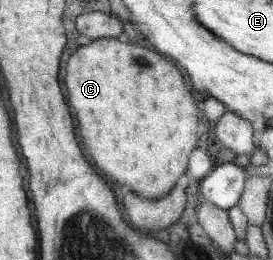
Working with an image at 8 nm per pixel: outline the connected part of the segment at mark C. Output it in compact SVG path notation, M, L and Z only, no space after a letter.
M103 37L92 40L90 44L80 45L68 59L66 73L68 103L76 111L78 133L82 137L80 143L94 165L116 181L130 185L132 191L140 193L142 197L151 200L164 197L178 178L188 173L190 154L198 145L200 111L178 67L170 63L165 55L140 44Z

